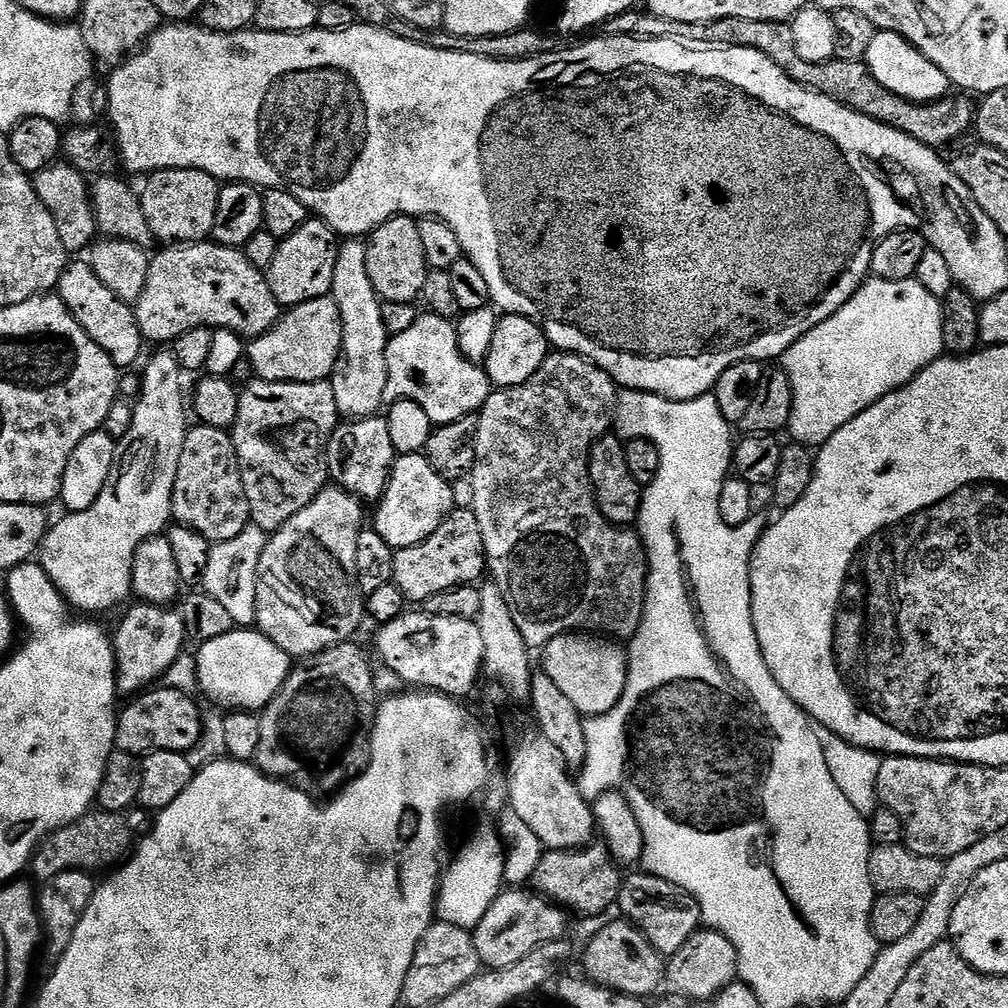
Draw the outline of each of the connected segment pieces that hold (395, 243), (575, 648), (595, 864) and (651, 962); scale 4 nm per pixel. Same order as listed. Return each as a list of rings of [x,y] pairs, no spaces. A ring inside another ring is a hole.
[[[394,216],[382,226],[372,231],[366,240],[366,274],[370,274],[370,282],[381,301],[411,305],[424,291],[424,280],[429,269],[424,262],[420,225],[413,217]]]
[[[579,631],[565,632],[563,636],[555,636],[548,644],[543,645],[542,671],[550,678],[554,678],[558,688],[566,694],[566,698],[570,698],[570,702],[574,702],[574,706],[581,714],[588,715],[589,712],[589,717],[592,718],[602,716],[620,701],[624,693],[624,683],[628,680],[626,654],[616,644],[619,643],[608,638],[601,638],[596,634],[581,634]]]
[[[593,842],[579,850],[545,851],[530,884],[535,891],[571,913],[598,916],[619,901],[623,877],[623,871],[617,861],[612,859],[612,851],[607,844]]]
[[[619,918],[608,924],[588,944],[582,968],[587,977],[605,988],[628,996],[648,998],[659,984],[665,983],[666,960],[652,943],[641,934],[639,928],[627,919]]]

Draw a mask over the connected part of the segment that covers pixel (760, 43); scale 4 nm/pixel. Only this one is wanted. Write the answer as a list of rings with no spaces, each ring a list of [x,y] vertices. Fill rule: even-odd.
[[[633,10],[618,14],[608,21],[606,28],[613,36],[634,36],[638,40],[663,40],[675,38],[681,42],[699,42],[704,46],[727,46],[729,48],[753,48],[766,54],[779,68],[794,78],[799,84],[805,84],[816,92],[833,96],[839,104],[853,108],[855,112],[866,114],[894,130],[902,130],[902,134],[910,134],[926,145],[927,148],[944,150],[947,144],[964,136],[974,124],[974,100],[971,95],[957,95],[957,100],[945,98],[928,103],[910,101],[905,97],[892,93],[879,84],[864,60],[830,59],[822,62],[806,61],[795,49],[792,25],[788,22],[762,22],[750,18],[722,18],[709,24],[683,24],[667,20],[663,14],[651,16],[648,12]]]

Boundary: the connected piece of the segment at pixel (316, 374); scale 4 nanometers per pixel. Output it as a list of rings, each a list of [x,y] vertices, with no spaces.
[[[331,295],[314,298],[310,302],[293,304],[272,330],[258,337],[246,350],[256,376],[268,384],[289,383],[297,386],[312,384],[329,378],[337,369],[340,337],[343,337],[342,314]]]

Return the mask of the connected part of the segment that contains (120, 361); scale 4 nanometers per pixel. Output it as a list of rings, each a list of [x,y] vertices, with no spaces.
[[[76,258],[67,265],[60,275],[58,295],[60,303],[68,309],[72,319],[79,322],[84,335],[91,338],[100,348],[101,353],[109,356],[120,368],[128,368],[140,356],[146,347],[144,336],[140,332],[140,323],[136,320],[133,305],[116,296],[114,290],[106,286],[92,269],[87,259]]]

